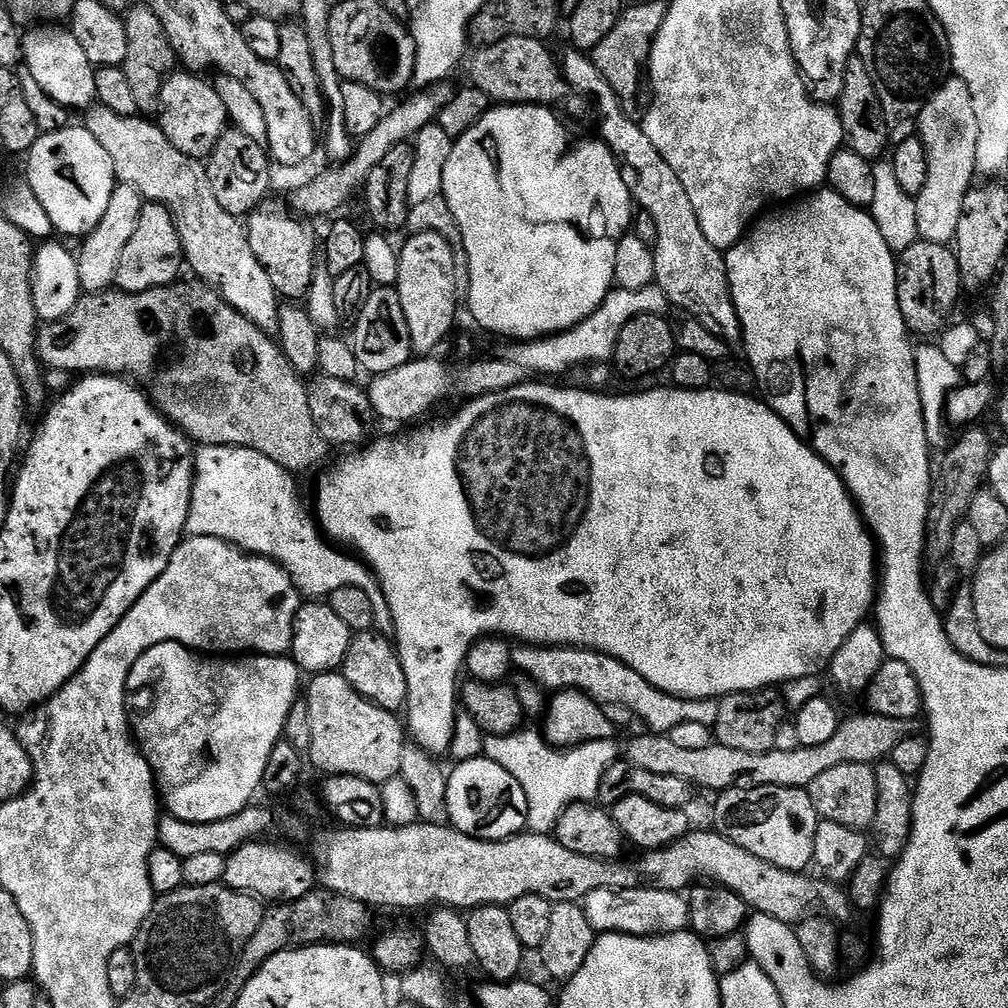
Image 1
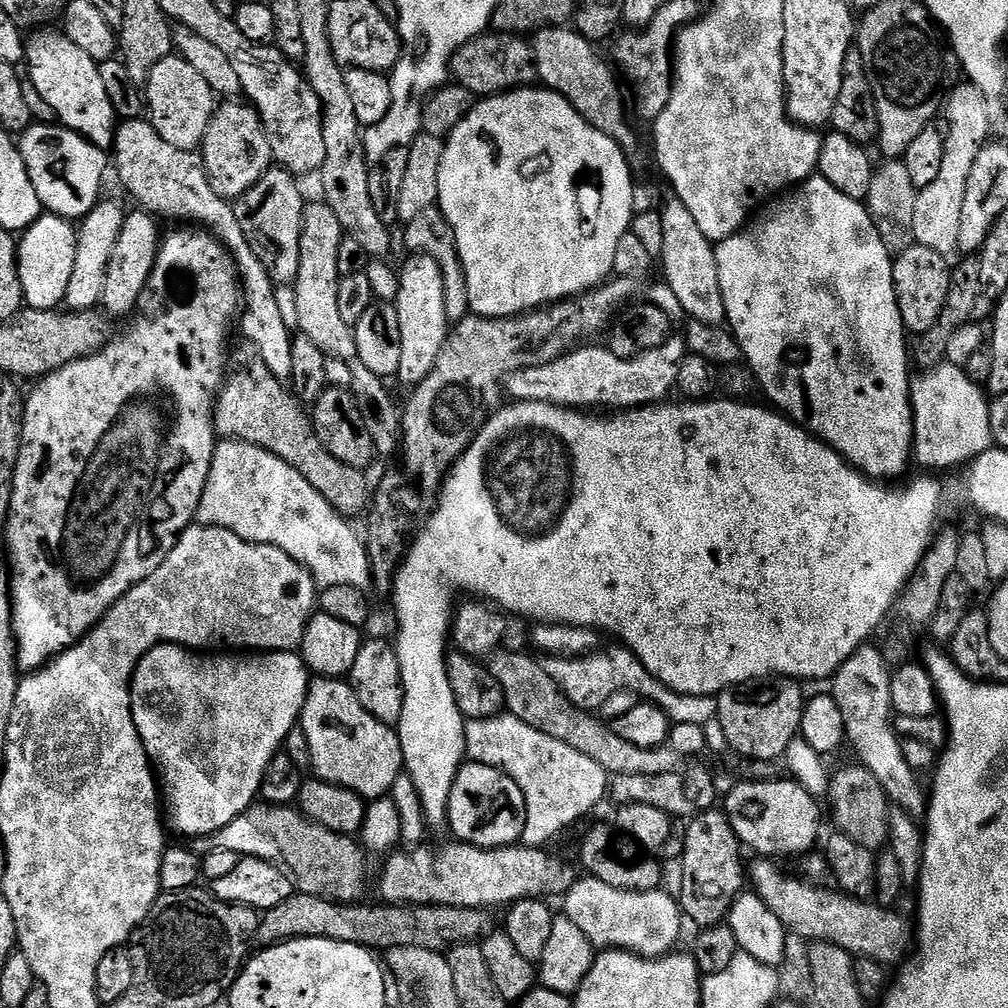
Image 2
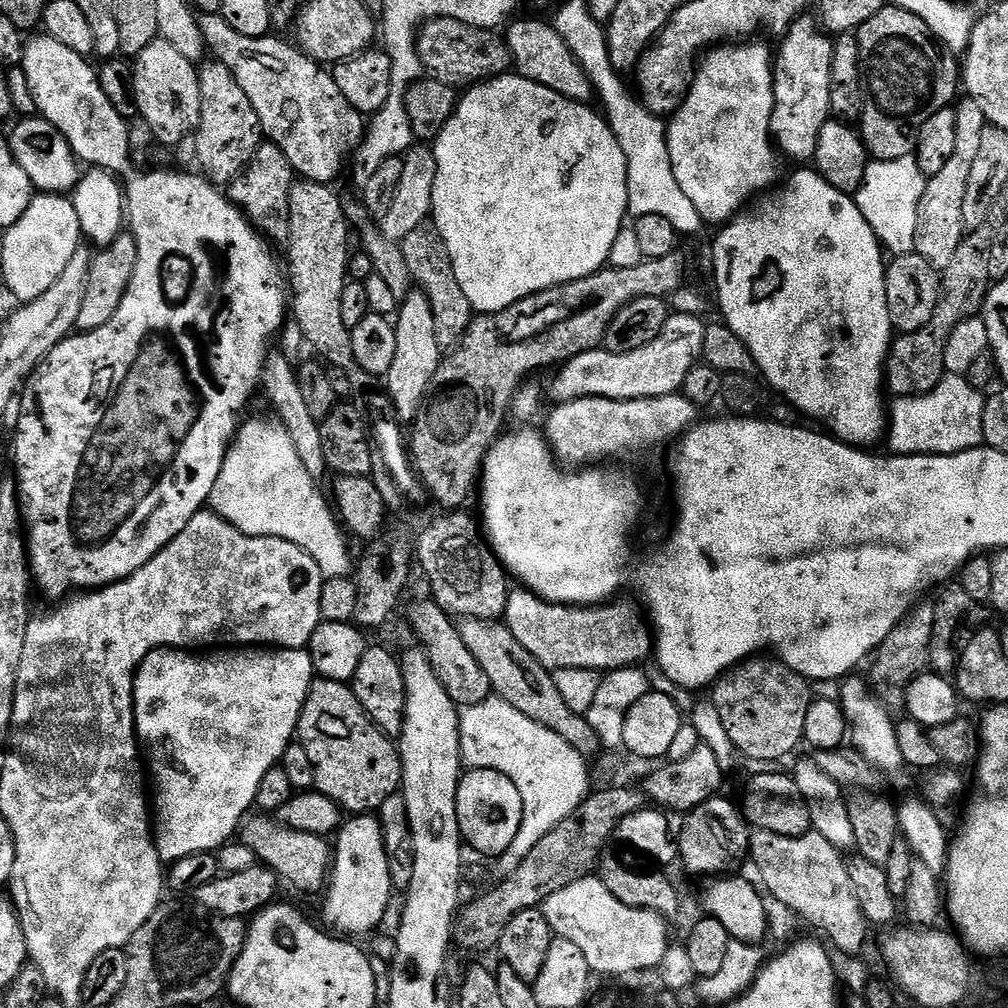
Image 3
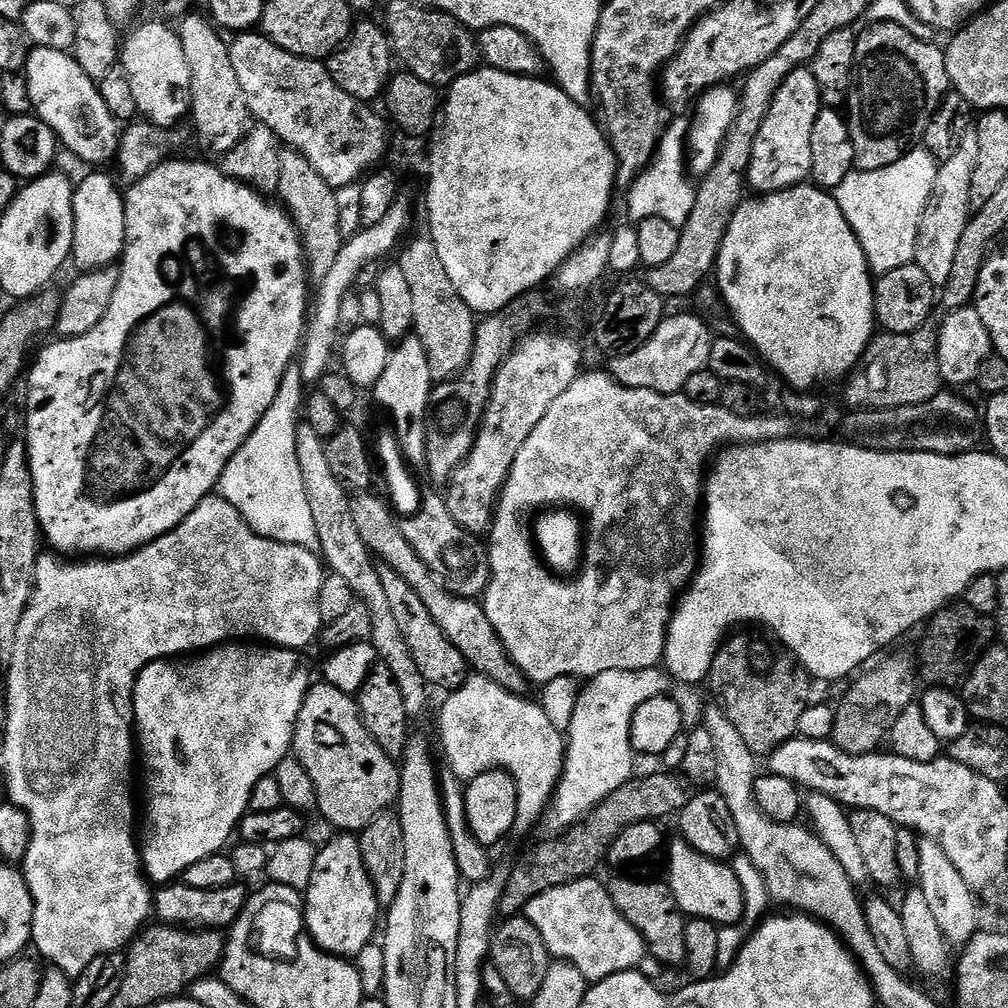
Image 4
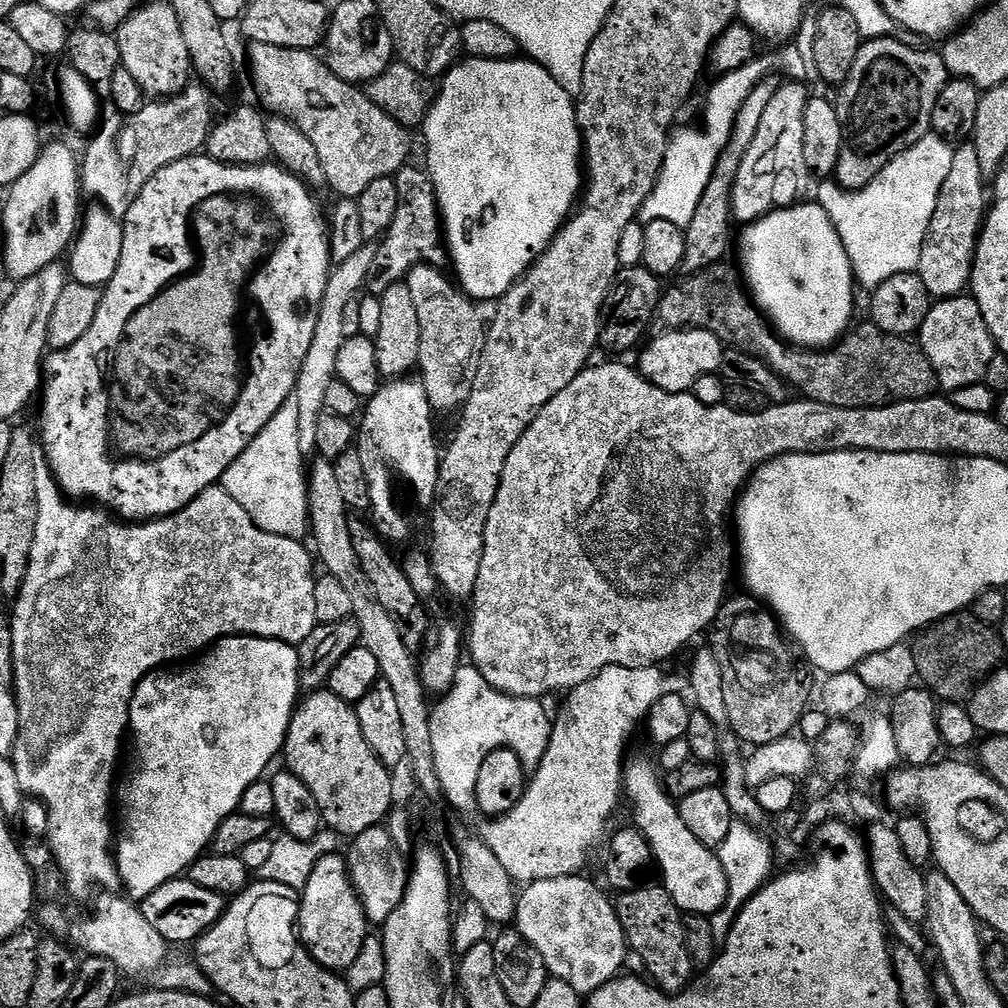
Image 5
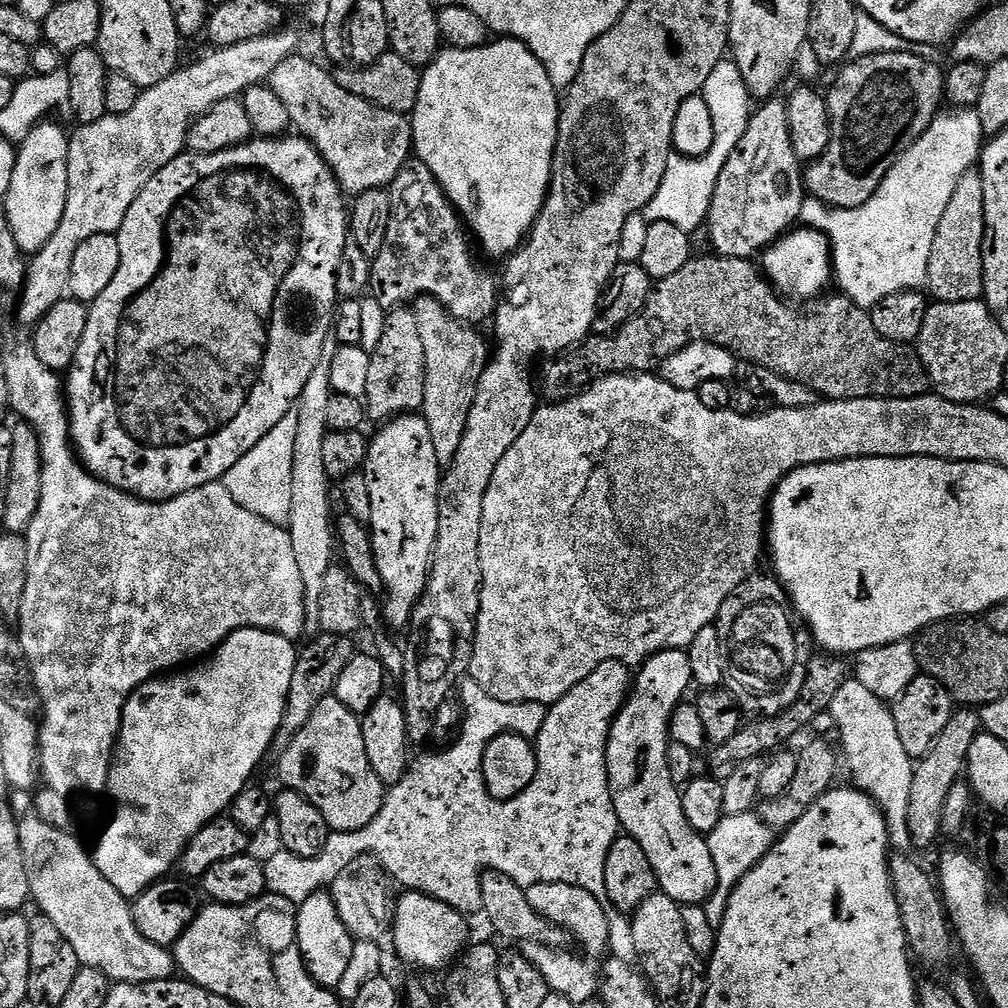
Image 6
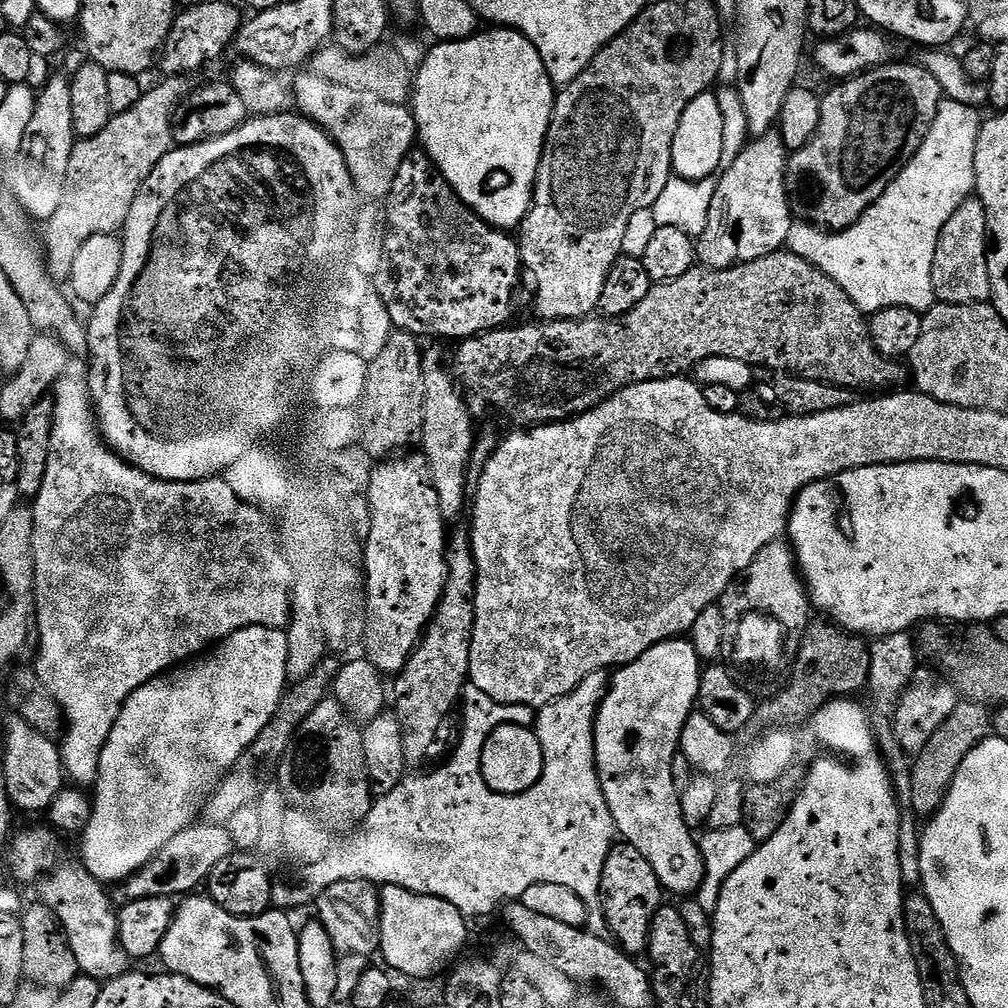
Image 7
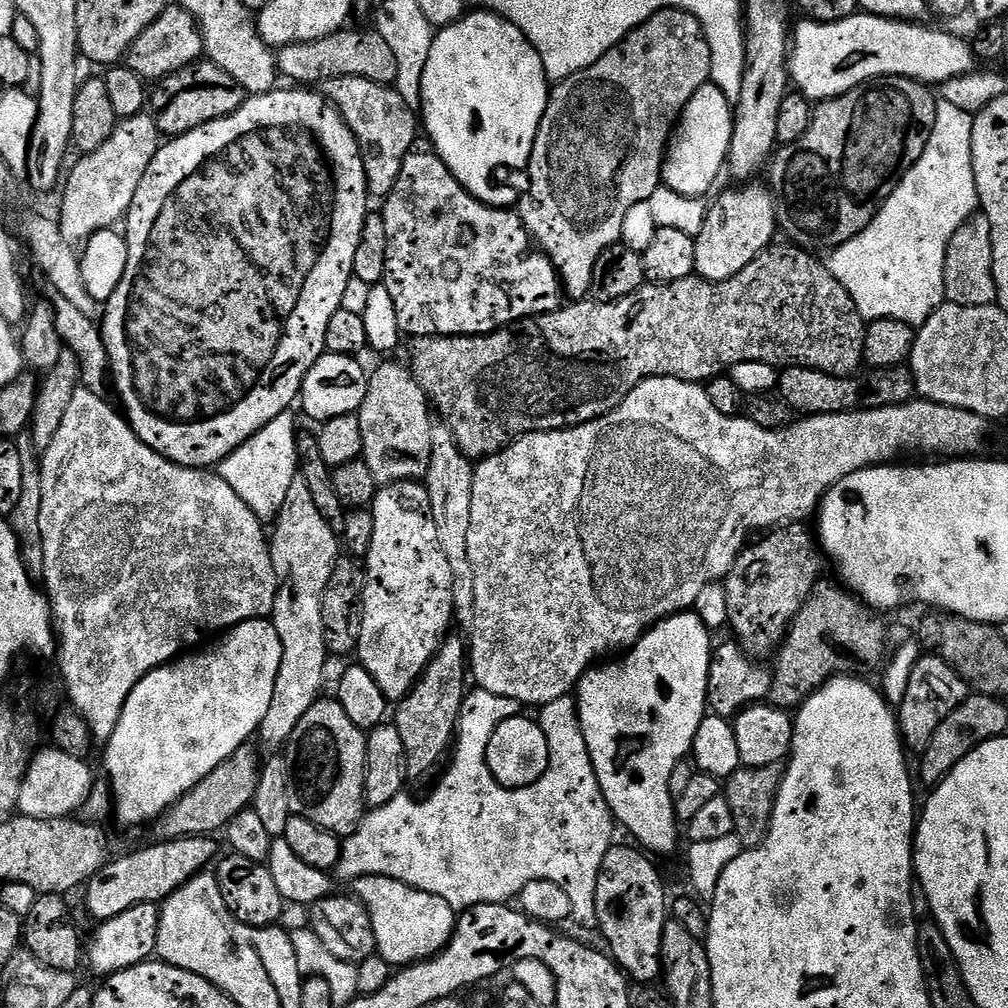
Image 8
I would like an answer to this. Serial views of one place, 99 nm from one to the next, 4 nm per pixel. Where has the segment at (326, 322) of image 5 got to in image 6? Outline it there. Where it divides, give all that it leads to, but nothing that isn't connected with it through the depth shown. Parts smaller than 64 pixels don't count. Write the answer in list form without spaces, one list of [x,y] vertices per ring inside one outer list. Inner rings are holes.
[[[328,339],[320,355],[320,364],[310,374],[310,382],[302,386],[302,394],[296,400],[298,410],[298,435],[294,437],[294,479],[290,482],[290,518],[287,522],[290,546],[294,546],[294,558],[304,583],[304,605],[308,624],[318,625],[318,597],[322,594],[322,582],[326,570],[334,567],[334,511],[328,501],[330,477],[322,459],[322,442],[328,437],[326,410],[334,395],[330,386],[330,366],[338,345]]]

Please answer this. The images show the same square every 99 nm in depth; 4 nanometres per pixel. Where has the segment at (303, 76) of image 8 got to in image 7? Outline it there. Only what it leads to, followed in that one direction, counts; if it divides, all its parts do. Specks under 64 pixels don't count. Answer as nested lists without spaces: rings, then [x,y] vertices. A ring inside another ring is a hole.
[[[385,42],[372,48],[361,56],[352,56],[346,50],[335,46],[325,46],[312,55],[310,70],[318,78],[326,78],[326,82],[334,82],[334,86],[346,86],[350,90],[362,90],[366,94],[374,94],[374,98],[382,98],[382,102],[407,105],[414,91],[414,70],[406,64],[398,50],[391,43]]]

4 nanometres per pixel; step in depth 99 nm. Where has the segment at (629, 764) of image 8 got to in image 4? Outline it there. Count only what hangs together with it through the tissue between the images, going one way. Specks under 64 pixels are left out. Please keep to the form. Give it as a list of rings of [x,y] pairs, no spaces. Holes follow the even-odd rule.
[[[676,838],[668,852],[668,877],[666,883],[672,889],[672,896],[678,902],[685,917],[709,920],[717,926],[738,924],[744,918],[744,895],[734,874],[731,863],[711,860],[694,852],[682,838]]]

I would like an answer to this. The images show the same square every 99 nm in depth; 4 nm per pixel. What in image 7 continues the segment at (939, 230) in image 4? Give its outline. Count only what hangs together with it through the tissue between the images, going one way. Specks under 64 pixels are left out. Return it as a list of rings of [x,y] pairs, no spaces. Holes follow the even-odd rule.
[[[969,198],[954,210],[950,222],[942,226],[938,250],[934,254],[932,281],[936,299],[942,304],[987,304],[992,299],[988,249],[990,237],[986,222],[986,206],[979,198]]]

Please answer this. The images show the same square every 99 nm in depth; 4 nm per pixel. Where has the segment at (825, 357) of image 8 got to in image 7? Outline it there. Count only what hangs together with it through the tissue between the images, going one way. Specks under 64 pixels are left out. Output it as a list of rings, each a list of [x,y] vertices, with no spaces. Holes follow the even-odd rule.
[[[781,250],[771,252],[762,258],[754,258],[754,262],[735,264],[732,268],[705,268],[693,266],[682,274],[682,278],[674,278],[670,282],[653,284],[650,294],[621,316],[611,318],[585,318],[582,320],[540,320],[536,324],[520,324],[517,328],[505,326],[495,328],[493,332],[482,332],[478,336],[467,337],[455,345],[456,357],[450,363],[451,371],[466,397],[468,407],[473,417],[480,418],[483,412],[501,412],[508,420],[513,420],[516,426],[535,426],[537,424],[556,424],[559,420],[570,420],[573,416],[580,416],[592,408],[597,408],[603,400],[613,396],[619,389],[628,388],[631,384],[641,384],[647,380],[666,380],[688,374],[701,364],[706,358],[738,358],[742,362],[756,368],[773,368],[776,372],[788,372],[798,378],[810,378],[814,382],[827,382],[839,388],[859,390],[864,394],[880,394],[885,390],[900,390],[909,383],[910,372],[899,359],[884,356],[872,344],[872,337],[868,335],[868,320],[866,314],[853,302],[850,294],[834,282],[821,268],[815,268],[806,258],[798,258],[798,254]]]

